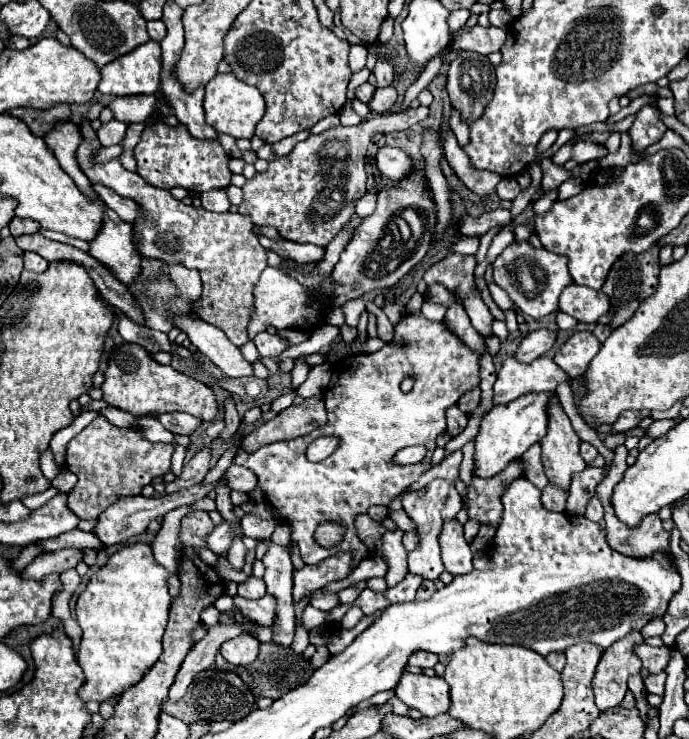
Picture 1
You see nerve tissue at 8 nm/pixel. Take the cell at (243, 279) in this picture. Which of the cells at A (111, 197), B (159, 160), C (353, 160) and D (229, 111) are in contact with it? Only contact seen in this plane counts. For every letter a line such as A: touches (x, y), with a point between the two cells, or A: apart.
A: touches (122, 197)
B: touches (151, 183)
C: touches (249, 218)
D: apart

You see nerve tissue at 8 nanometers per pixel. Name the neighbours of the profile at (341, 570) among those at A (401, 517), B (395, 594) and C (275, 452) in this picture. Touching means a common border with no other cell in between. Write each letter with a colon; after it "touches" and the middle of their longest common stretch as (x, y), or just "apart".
A: apart
B: apart
C: touches (332, 556)

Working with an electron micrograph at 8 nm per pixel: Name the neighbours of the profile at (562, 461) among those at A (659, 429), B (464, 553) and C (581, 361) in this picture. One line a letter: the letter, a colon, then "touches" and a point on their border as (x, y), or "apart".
A: apart
B: apart
C: apart

